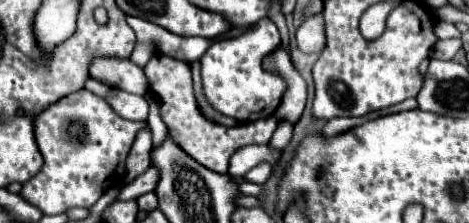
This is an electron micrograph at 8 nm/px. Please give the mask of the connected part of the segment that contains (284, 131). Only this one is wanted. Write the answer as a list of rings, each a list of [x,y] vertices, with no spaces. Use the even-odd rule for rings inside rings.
[[[281,120],[279,126],[277,126],[277,130],[275,130],[275,134],[273,134],[273,138],[271,138],[271,142],[269,142],[269,148],[271,150],[283,150],[291,142],[293,130],[295,130],[293,122]]]

